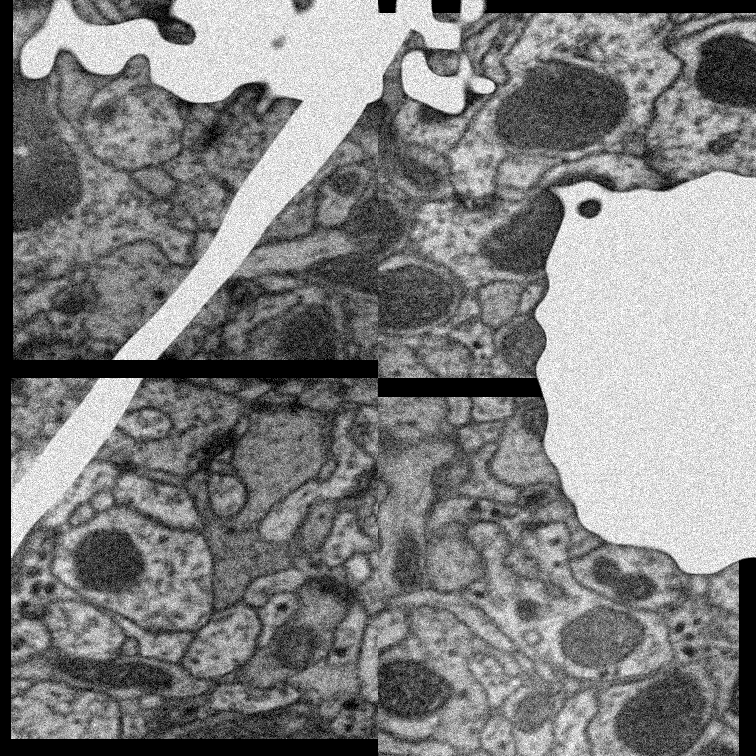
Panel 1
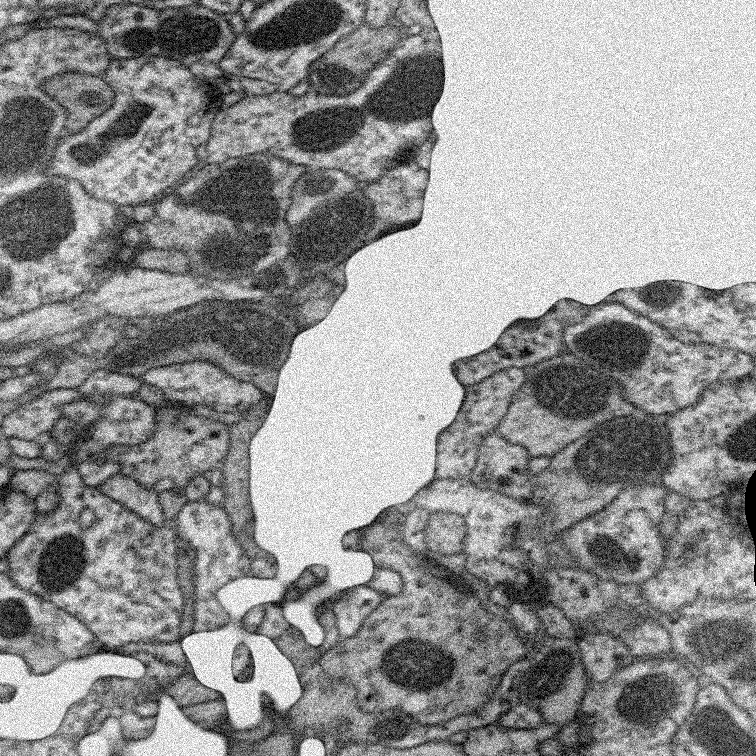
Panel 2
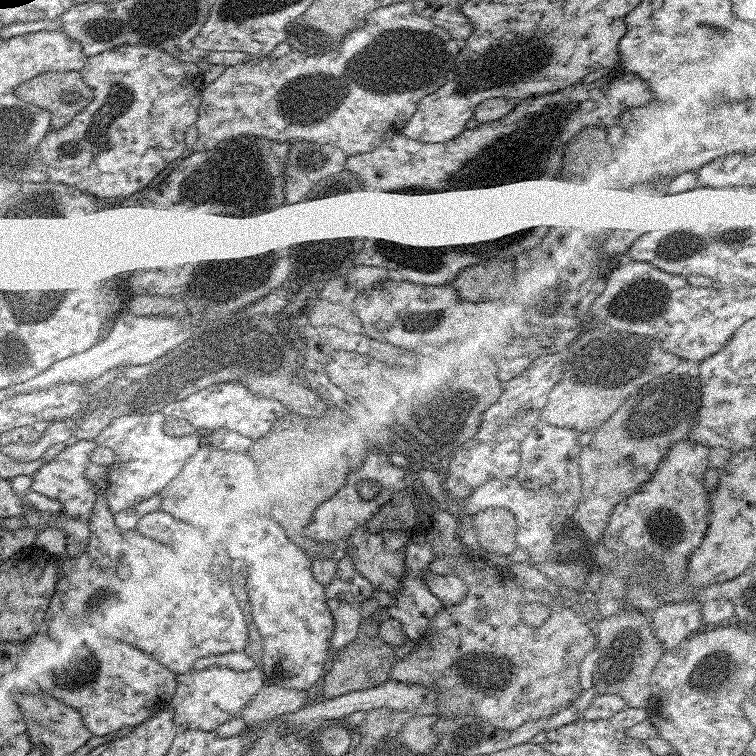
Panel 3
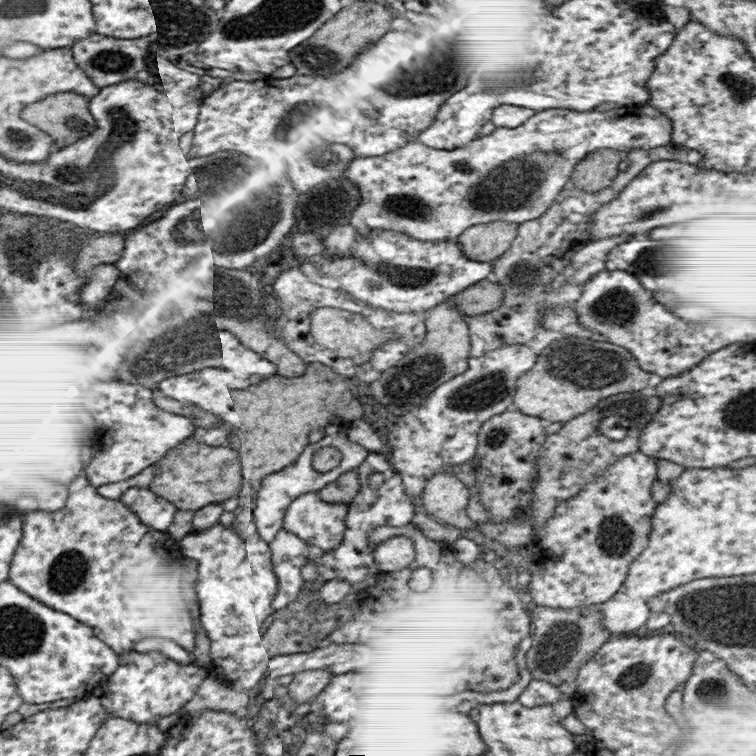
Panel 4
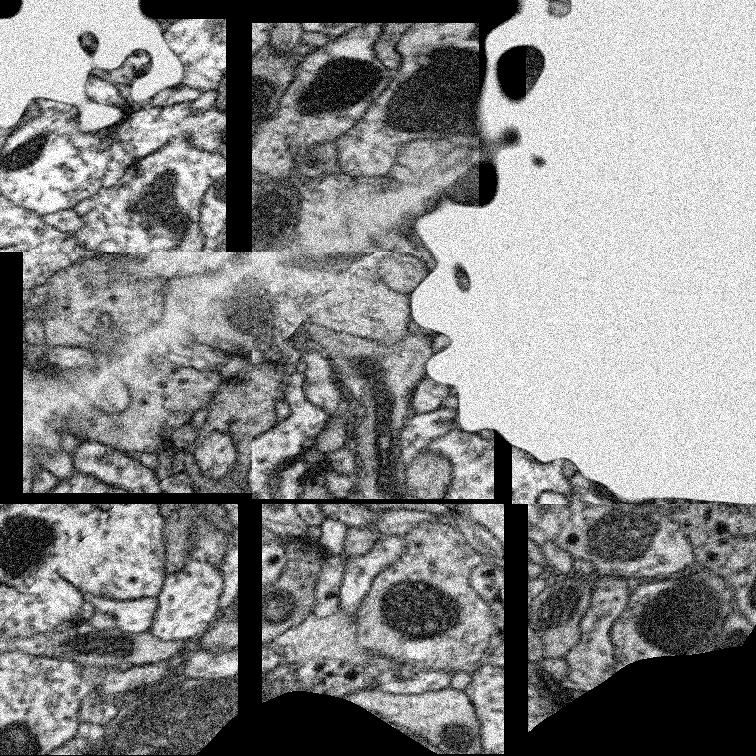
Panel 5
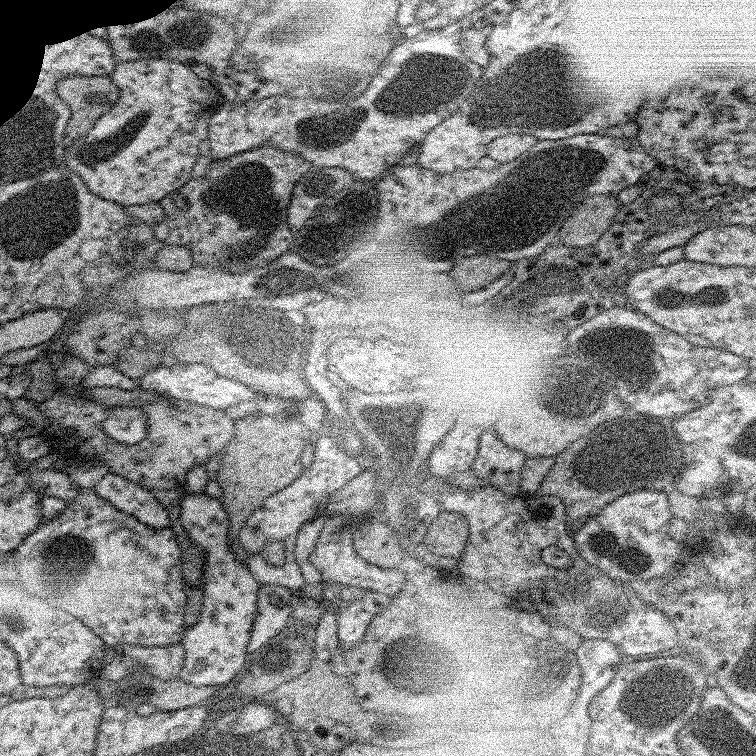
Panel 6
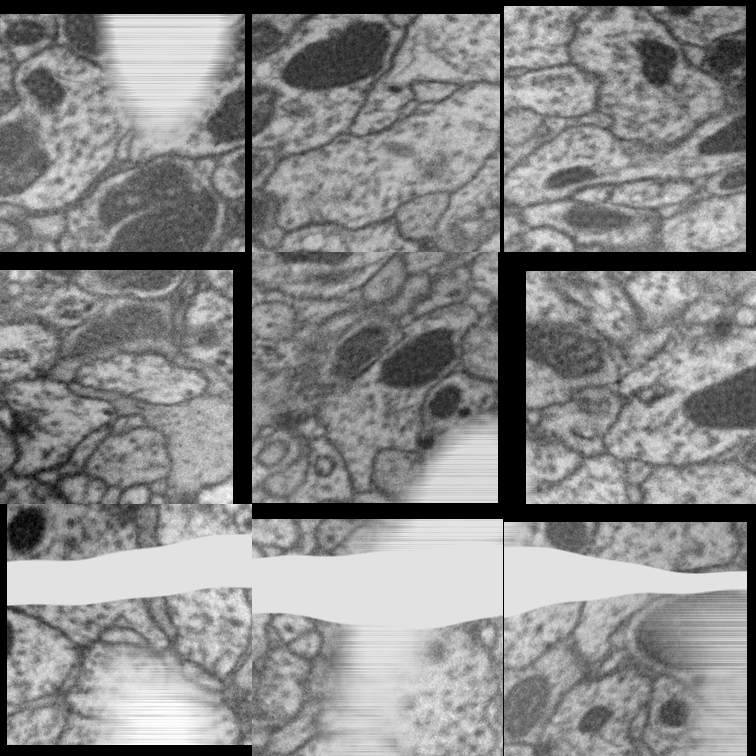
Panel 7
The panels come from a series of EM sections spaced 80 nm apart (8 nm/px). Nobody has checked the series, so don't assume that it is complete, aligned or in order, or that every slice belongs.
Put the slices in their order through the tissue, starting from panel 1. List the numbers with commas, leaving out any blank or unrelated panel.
1, 5, 6, 2, 3, 4, 7

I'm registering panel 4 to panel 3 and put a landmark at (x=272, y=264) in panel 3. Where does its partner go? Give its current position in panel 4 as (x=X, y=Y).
(x=275, y=218)

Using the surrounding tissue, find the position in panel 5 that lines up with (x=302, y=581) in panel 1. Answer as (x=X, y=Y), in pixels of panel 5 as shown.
(x=281, y=540)

